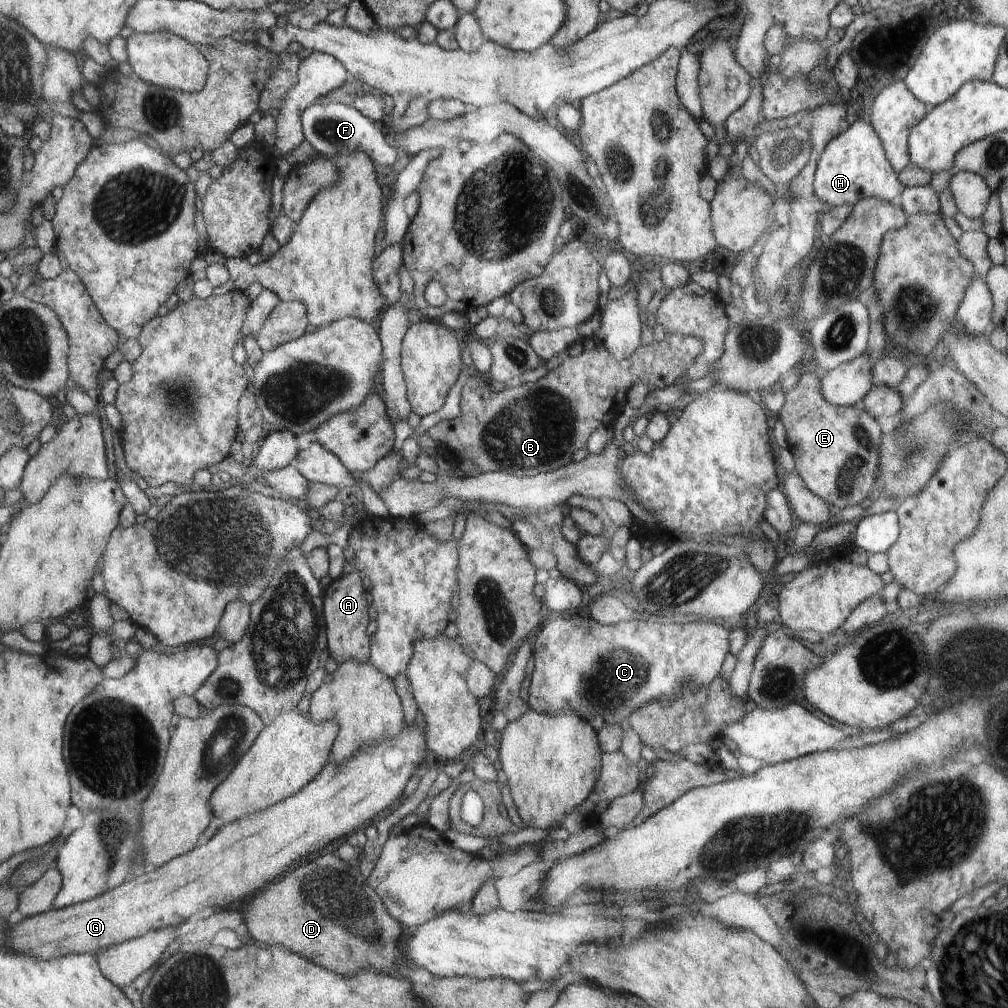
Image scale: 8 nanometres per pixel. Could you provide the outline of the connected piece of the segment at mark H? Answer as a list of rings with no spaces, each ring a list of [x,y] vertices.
[[[852,118],[844,134],[836,135],[822,151],[815,170],[813,189],[815,195],[833,207],[854,206],[862,199],[874,197],[900,206],[905,185],[885,155],[881,137],[876,134],[868,120]]]

